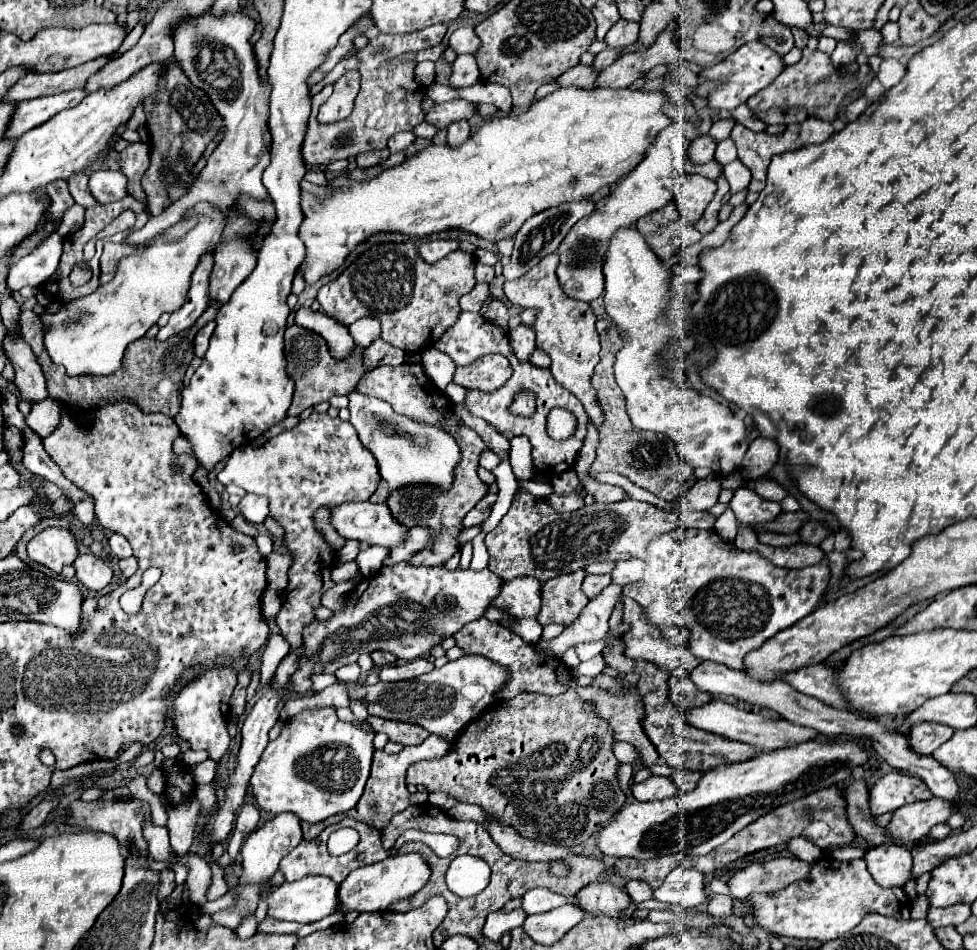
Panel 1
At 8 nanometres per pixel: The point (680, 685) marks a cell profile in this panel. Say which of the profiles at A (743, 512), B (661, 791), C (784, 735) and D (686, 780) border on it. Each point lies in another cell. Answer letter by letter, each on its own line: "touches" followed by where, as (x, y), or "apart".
A: apart
B: apart
C: touches (699, 706)
D: apart

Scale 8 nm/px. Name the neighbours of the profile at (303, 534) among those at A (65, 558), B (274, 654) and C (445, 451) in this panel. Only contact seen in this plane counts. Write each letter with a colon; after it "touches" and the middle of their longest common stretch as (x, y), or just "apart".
A: apart
B: touches (285, 639)
C: touches (367, 449)

